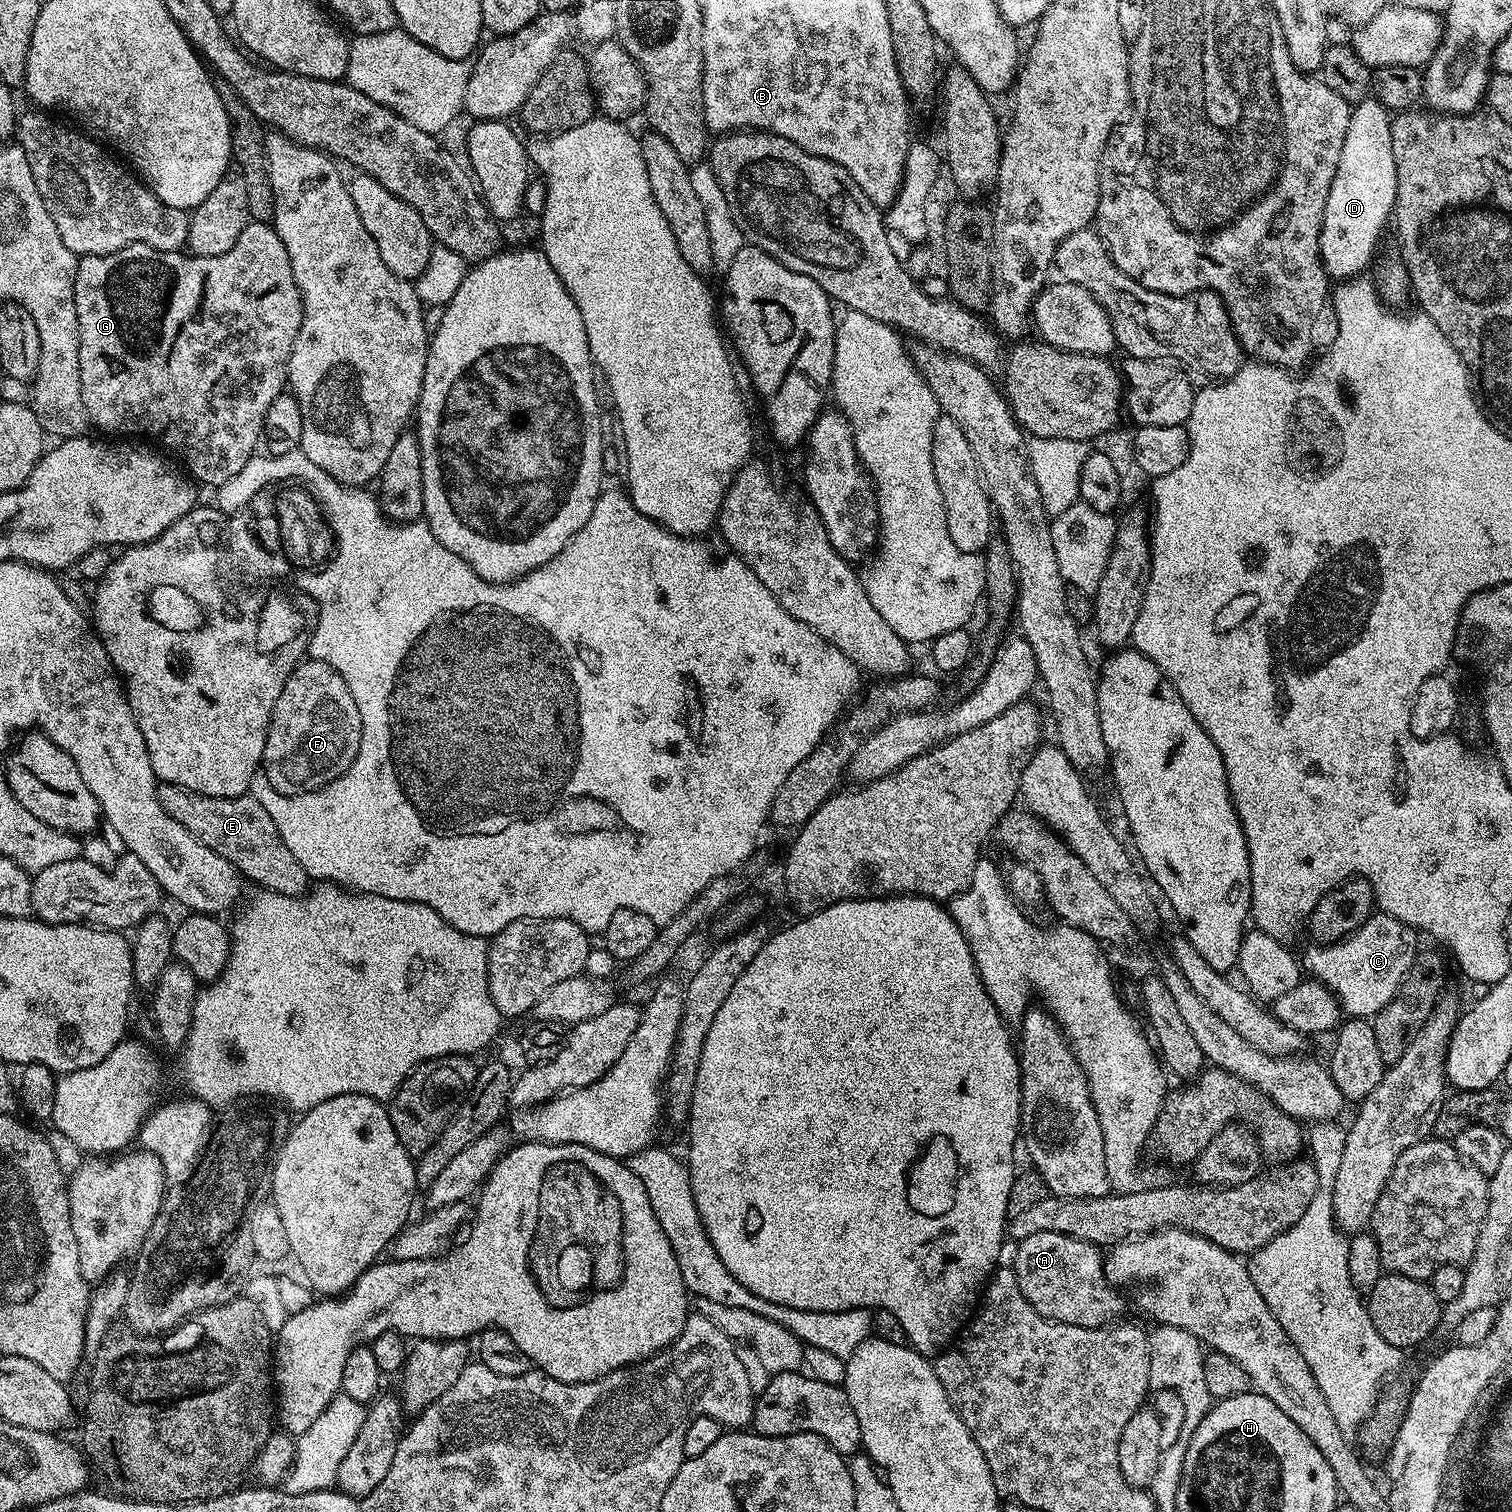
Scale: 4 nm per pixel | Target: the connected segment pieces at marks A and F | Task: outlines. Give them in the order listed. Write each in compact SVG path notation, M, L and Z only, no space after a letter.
M1047 1232L1030 1234L1030 1238L1019 1241L1015 1247L1018 1286L1026 1302L1047 1320L1083 1328L1102 1328L1123 1317L1120 1315L1126 1305L1125 1297L1104 1276L1104 1256L1097 1245L1066 1234Z
M305 658L297 664L295 670L290 674L290 678L286 678L286 686L282 686L282 694L278 694L278 702L274 702L274 710L272 711L272 717L268 723L268 733L266 734L262 771L264 777L268 780L268 784L274 786L276 792L281 792L287 796L297 796L303 792L317 792L319 788L325 788L330 782L334 782L339 776L346 774L346 770L352 765L354 758L358 754L358 746L361 742L362 722L358 714L358 706L354 706L354 698L346 686L342 674L338 674L338 670L334 670L326 662Z

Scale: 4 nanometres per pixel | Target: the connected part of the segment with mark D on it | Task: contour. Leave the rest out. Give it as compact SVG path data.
M1369 96L1356 104L1351 112L1342 155L1323 214L1320 258L1331 279L1353 279L1361 275L1367 265L1371 265L1378 240L1387 222L1389 225L1395 209L1396 196L1397 168L1393 154L1391 115L1379 100Z

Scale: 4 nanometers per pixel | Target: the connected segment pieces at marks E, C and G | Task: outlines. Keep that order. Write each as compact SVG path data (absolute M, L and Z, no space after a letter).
M161 783L156 789L156 797L162 802L162 810L166 810L174 822L182 822L202 846L210 846L214 854L222 854L222 858L233 864L245 881L253 880L260 884L256 886L261 889L287 896L303 896L309 891L310 878L306 870L298 858L286 850L270 814L266 814L251 794L234 798L204 796L177 784Z
M1374 914L1357 932L1336 944L1306 949L1302 964L1306 972L1308 967L1311 979L1325 984L1336 995L1336 1001L1349 1017L1371 1018L1400 991L1400 984L1418 955L1416 937L1414 929L1398 918Z
M249 222L246 230L238 234L238 242L234 242L234 246L230 246L230 250L226 250L226 254L221 256L194 256L183 251L163 252L145 244L131 244L110 254L79 257L74 278L74 306L78 310L80 331L78 366L82 378L82 402L86 406L89 421L95 427L97 424L104 432L117 432L120 435L117 437L120 438L149 436L150 439L157 440L161 449L169 448L174 455L184 459L183 467L201 485L204 483L218 486L234 478L234 474L238 474L238 470L246 466L246 462L261 443L266 410L270 410L270 402L274 402L274 398L278 398L278 394L285 391L288 359L304 317L304 299L294 282L294 270L290 266L286 246L282 246L282 238L278 238L271 223Z

